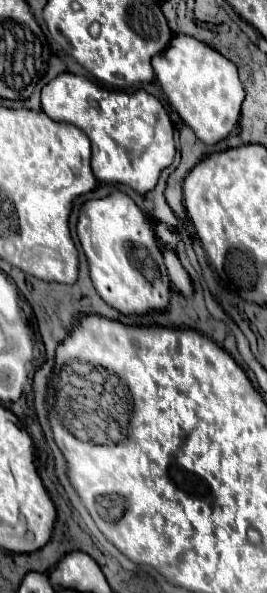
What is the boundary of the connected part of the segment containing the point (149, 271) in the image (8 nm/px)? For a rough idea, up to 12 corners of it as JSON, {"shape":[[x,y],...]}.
{"shape":[[124,192],[88,200],[78,238],[122,314],[164,310],[170,278]]}

